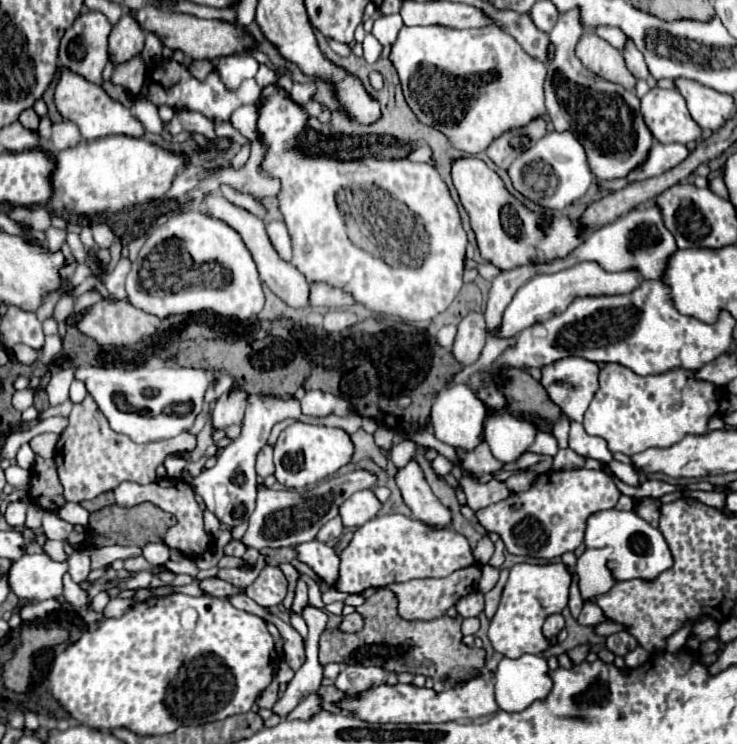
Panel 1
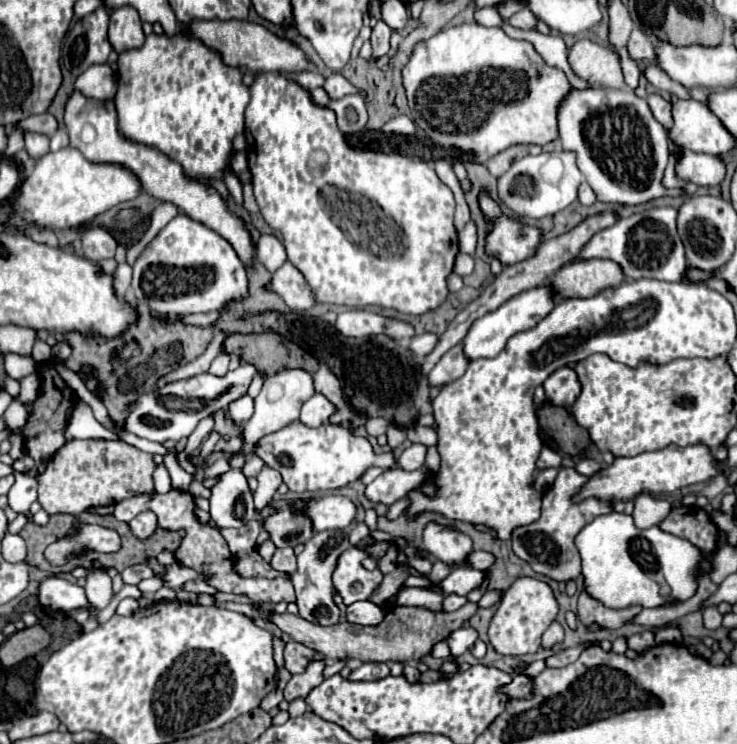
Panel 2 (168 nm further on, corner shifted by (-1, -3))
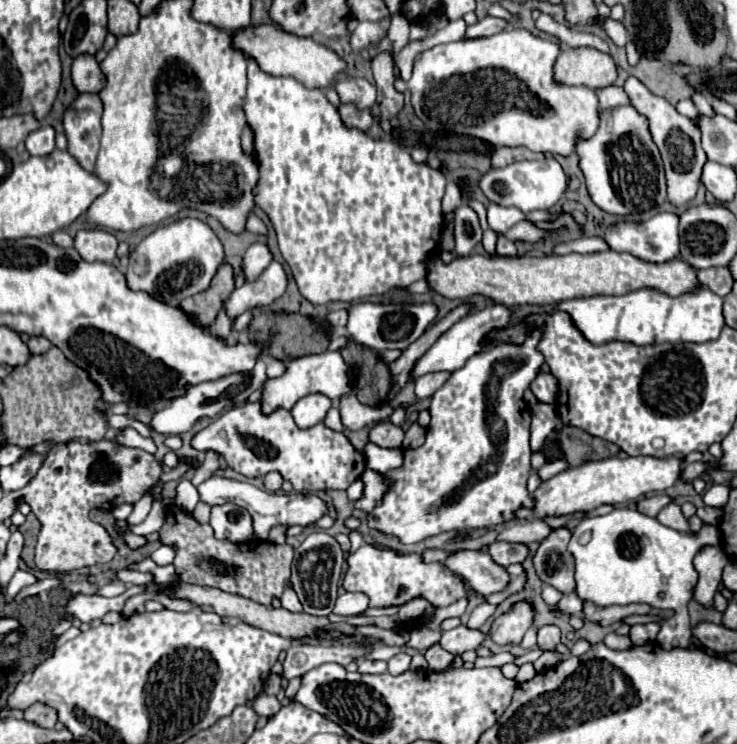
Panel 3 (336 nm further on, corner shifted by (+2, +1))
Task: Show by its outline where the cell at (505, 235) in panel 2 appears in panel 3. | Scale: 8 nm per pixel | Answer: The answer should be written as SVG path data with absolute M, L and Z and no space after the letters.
M498 236L496 252L498 252L500 256L514 256L514 254L516 254L516 246L514 246L514 242L510 242L506 236Z

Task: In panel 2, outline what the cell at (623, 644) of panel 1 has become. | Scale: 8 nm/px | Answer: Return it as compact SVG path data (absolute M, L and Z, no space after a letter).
M641 632L641 634L633 634L633 636L629 636L627 638L627 644L629 644L629 648L633 648L633 650L637 650L637 652L645 652L645 650L649 650L651 646L655 646L655 640L653 640L653 632Z

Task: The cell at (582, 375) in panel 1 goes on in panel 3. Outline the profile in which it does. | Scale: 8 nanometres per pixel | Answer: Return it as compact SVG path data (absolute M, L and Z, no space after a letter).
M538 374L532 380L530 390L540 402L554 404L558 400L558 380L552 374Z

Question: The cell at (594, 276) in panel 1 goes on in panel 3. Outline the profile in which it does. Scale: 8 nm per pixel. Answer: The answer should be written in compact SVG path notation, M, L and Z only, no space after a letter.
M496 304L496 306L488 306L476 314L468 314L464 316L460 322L456 322L448 332L444 332L434 344L432 348L428 348L428 352L416 362L416 366L412 368L410 372L410 378L408 382L424 376L424 374L430 374L430 372L440 372L440 370L446 370L446 372L454 372L458 368L462 368L466 364L466 360L474 354L478 354L484 346L484 336L492 330L492 328L504 328L508 326L510 322L510 310L502 304Z

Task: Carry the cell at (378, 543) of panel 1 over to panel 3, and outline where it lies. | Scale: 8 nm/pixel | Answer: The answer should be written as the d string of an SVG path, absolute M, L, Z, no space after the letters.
M494 542L488 548L488 554L492 560L500 566L510 566L510 564L522 564L528 556L530 550L526 544L512 544L512 542Z

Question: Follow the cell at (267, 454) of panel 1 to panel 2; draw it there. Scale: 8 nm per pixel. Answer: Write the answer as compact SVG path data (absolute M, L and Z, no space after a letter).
M263 466L263 470L257 476L259 486L255 490L255 512L259 514L259 510L263 506L267 506L267 502L273 498L273 494L277 492L279 484L281 484L281 474L277 470L271 470L269 466Z

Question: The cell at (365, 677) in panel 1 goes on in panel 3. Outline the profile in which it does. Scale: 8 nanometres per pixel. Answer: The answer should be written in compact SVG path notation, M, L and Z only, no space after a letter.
M362 660L362 662L358 662L358 672L384 674L386 672L386 662L382 662L382 660Z

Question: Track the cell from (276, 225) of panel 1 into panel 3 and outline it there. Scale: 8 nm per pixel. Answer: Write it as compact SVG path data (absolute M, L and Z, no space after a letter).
M262 242L252 244L252 246L246 250L246 254L244 254L244 258L242 258L242 264L240 264L240 270L242 270L244 276L246 276L246 282L254 282L254 280L266 270L266 266L268 266L270 262L272 262L272 254L270 254L268 246L262 244Z

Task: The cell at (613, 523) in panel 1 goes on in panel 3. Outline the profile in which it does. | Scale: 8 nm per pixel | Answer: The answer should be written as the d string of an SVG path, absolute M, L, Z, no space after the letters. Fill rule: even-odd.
M616 508L606 516L584 518L574 530L568 552L574 556L576 592L582 600L590 600L596 606L644 602L652 608L672 608L674 616L664 622L656 638L664 650L672 650L688 648L692 642L692 626L686 610L698 580L692 560L702 546L712 544L720 544L720 530L712 524L704 524L700 532L678 532L634 508ZM586 530L592 530L592 540L580 546L578 534Z

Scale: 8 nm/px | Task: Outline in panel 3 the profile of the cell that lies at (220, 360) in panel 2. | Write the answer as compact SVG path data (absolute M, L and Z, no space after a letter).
M222 308L220 312L218 312L218 316L216 316L216 322L212 324L212 334L216 334L216 336L220 336L220 338L228 338L228 334L230 334L230 324L232 324L232 320L228 318L228 314L226 314L226 310Z

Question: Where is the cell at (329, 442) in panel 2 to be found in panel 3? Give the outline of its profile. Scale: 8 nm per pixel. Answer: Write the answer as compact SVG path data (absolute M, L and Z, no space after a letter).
M246 402L244 406L230 408L200 430L190 444L200 452L216 452L234 472L246 478L264 478L268 472L280 472L284 480L292 482L296 492L346 490L366 468L364 456L352 448L342 432L334 432L324 424L300 430L288 410L280 408L262 414L260 402Z

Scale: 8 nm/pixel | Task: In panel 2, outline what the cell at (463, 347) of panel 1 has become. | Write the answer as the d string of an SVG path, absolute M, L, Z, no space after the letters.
M463 344L453 346L451 350L447 350L447 354L443 354L443 358L435 364L435 368L429 374L429 384L431 386L441 386L441 384L449 384L457 378L461 378L469 366L469 358L467 354L463 354Z

